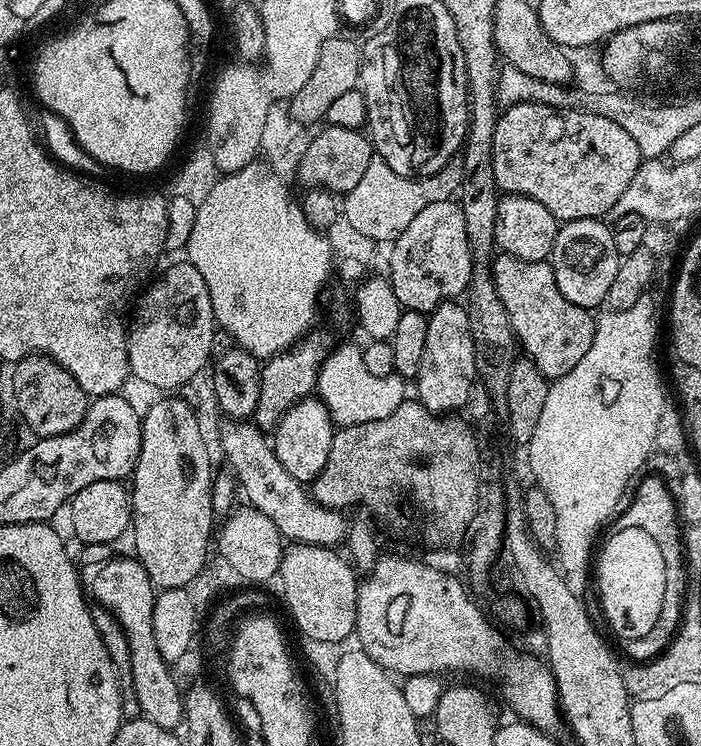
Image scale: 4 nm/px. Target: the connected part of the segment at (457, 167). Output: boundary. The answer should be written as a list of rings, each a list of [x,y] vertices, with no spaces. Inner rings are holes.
[[[456,153],[442,170],[425,177],[406,177],[395,174],[384,159],[373,155],[361,181],[354,190],[345,193],[342,213],[359,233],[376,242],[392,242],[410,224],[423,207],[431,203],[453,199],[460,191],[465,176],[463,153]]]

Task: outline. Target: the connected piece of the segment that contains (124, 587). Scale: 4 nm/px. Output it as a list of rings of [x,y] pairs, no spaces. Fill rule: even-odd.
[[[131,555],[118,556],[97,564],[83,565],[82,583],[85,593],[93,601],[96,599],[95,603],[105,608],[126,634],[126,642],[130,646],[130,674],[140,716],[163,728],[179,729],[184,719],[182,688],[176,685],[176,680],[168,669],[171,668],[169,661],[158,654],[158,646],[154,642],[154,602],[157,589],[139,560]]]

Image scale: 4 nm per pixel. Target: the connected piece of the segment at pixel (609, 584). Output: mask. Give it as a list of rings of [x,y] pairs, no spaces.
[[[617,527],[615,531],[616,533],[605,542],[604,549],[603,544],[599,549],[594,572],[596,568],[596,584],[600,587],[600,608],[604,611],[613,634],[621,636],[621,641],[627,642],[642,638],[642,634],[650,634],[650,630],[654,630],[654,622],[658,622],[658,614],[662,614],[662,594],[666,591],[666,562],[662,562],[662,553],[654,543],[654,538],[646,534],[646,530]]]

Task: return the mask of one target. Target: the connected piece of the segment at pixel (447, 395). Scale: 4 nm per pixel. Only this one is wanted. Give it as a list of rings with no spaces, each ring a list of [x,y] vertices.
[[[456,300],[442,302],[427,313],[426,354],[414,381],[415,395],[421,404],[437,414],[452,414],[472,396],[472,383],[476,384],[474,341],[470,336],[470,323],[463,303]]]

